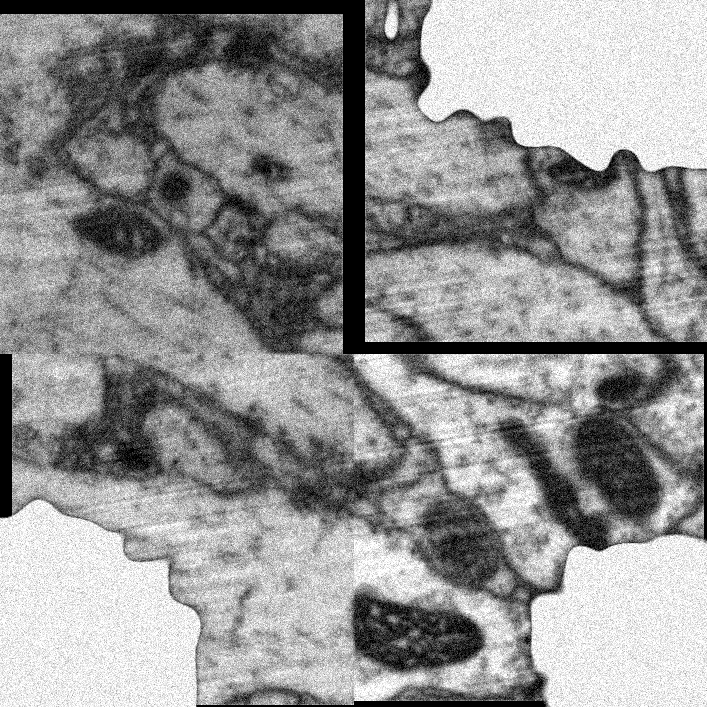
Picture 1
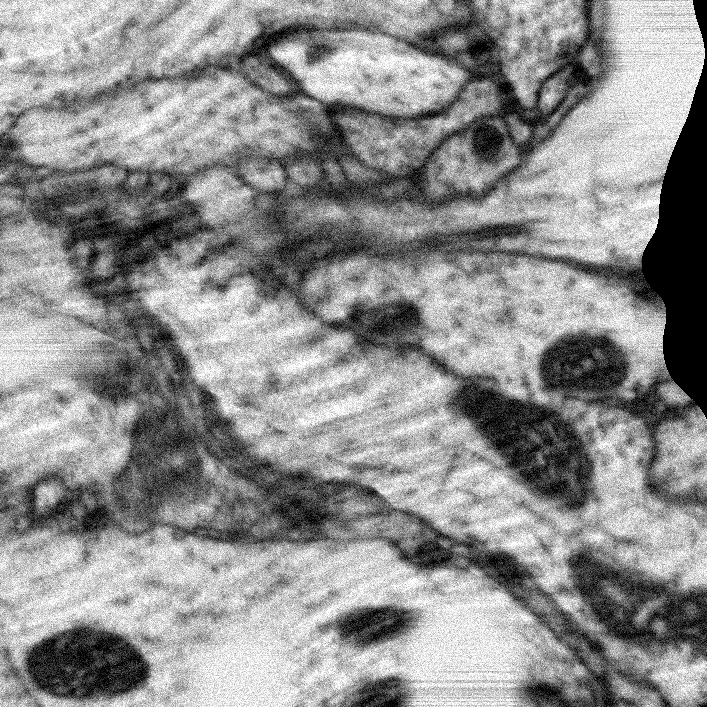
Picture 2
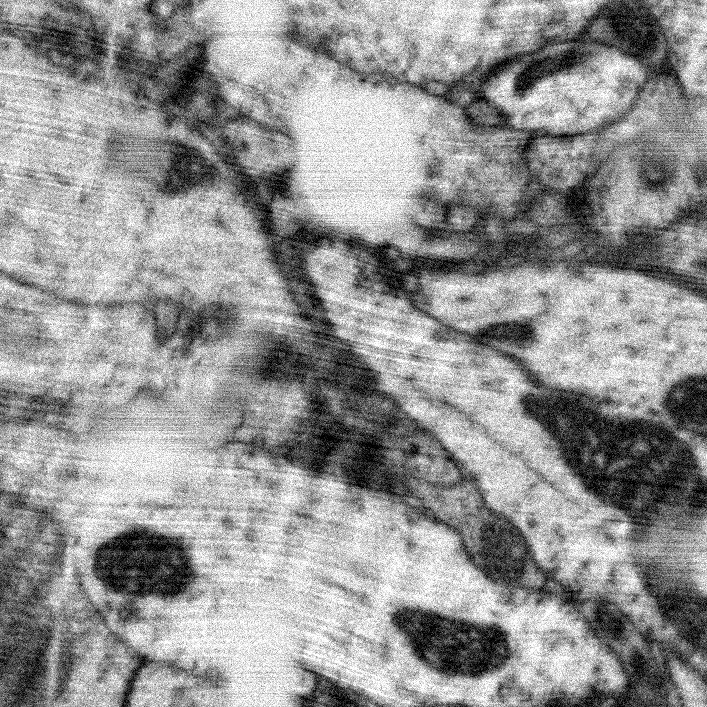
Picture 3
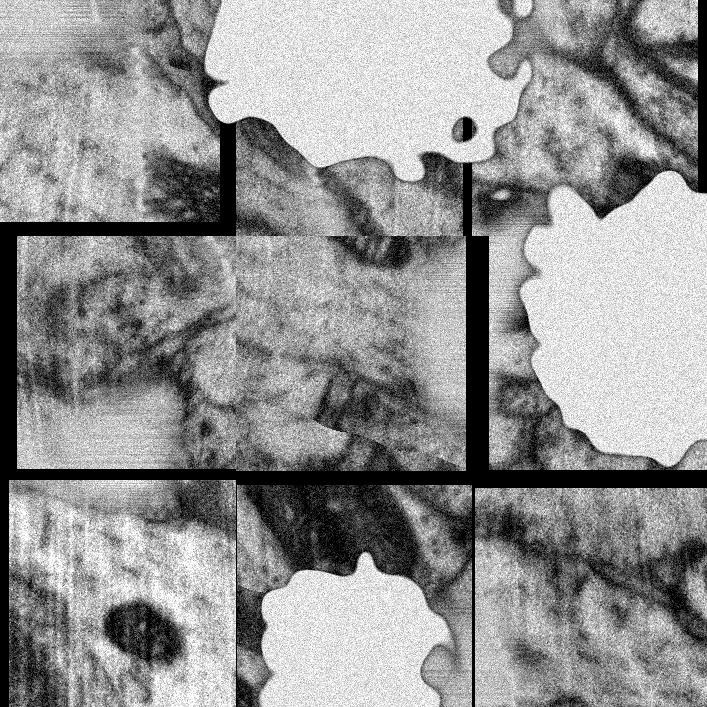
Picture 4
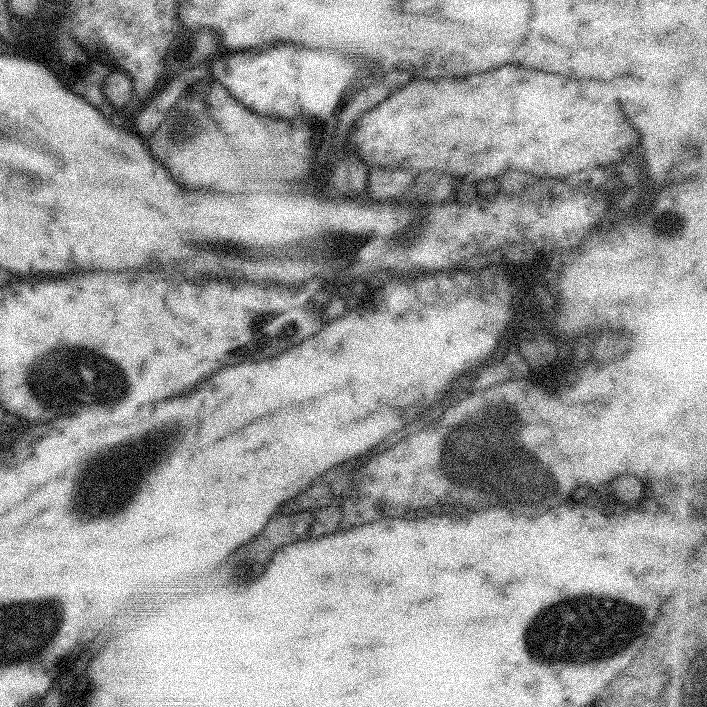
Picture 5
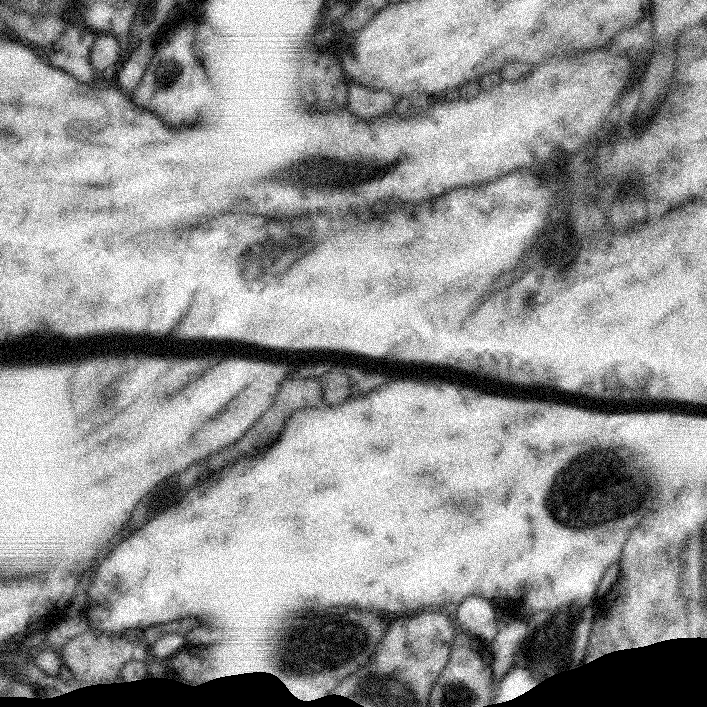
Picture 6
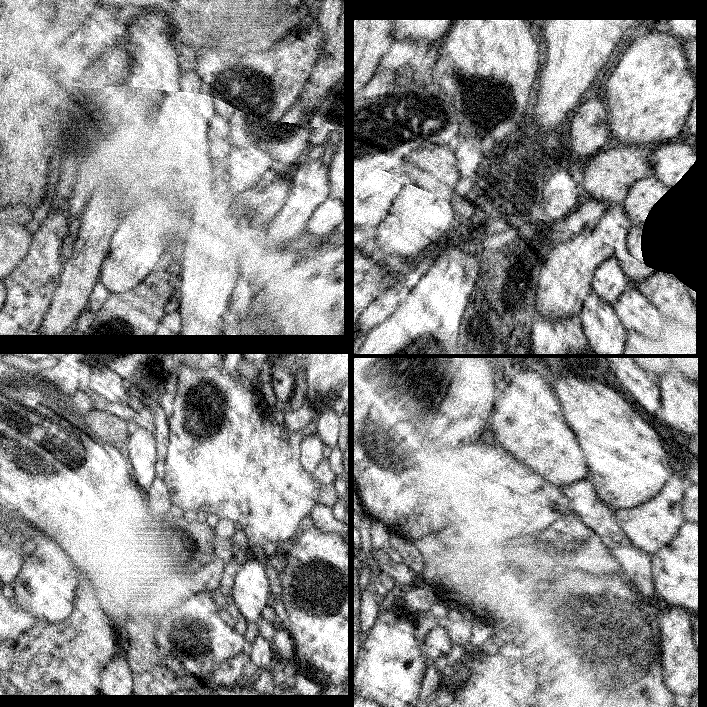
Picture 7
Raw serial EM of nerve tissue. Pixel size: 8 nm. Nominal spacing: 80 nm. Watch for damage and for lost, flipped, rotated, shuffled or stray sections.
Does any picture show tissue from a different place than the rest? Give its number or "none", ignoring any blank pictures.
7

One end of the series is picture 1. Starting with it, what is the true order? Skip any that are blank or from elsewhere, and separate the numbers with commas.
1, 4, 3, 2, 5, 6

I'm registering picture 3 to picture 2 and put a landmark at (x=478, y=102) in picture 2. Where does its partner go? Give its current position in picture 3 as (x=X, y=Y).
(x=647, y=105)

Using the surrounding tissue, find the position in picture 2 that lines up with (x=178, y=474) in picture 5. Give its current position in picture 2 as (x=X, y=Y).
(x=492, y=450)

